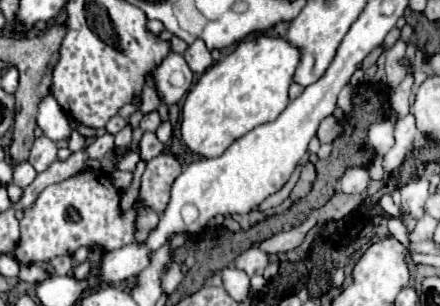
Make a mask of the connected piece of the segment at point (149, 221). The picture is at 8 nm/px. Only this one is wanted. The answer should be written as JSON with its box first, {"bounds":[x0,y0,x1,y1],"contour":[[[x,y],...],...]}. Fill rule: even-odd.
{"bounds":[136,208,160,242],"contour":[[[150,208],[142,210],[140,216],[138,216],[138,232],[136,232],[136,240],[142,242],[142,240],[148,236],[148,232],[150,232],[152,228],[156,228],[158,220],[160,220],[158,212],[154,212],[154,210],[150,210]]]}

